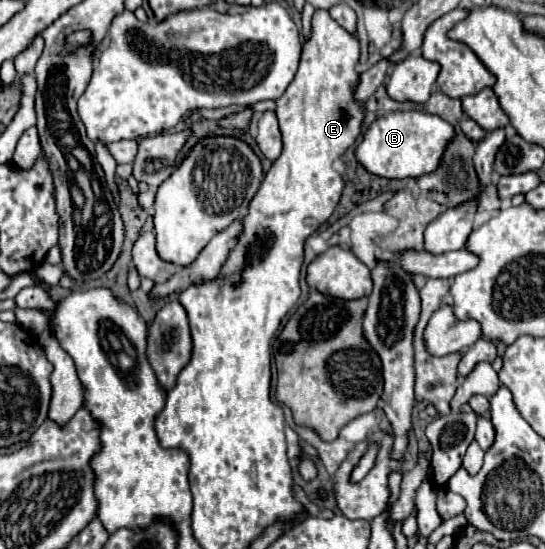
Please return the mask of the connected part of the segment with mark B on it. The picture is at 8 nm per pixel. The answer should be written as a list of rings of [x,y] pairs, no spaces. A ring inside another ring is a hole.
[[[397,111],[379,117],[367,131],[361,145],[355,149],[357,161],[373,175],[387,179],[407,179],[433,173],[447,149],[455,139],[455,129],[451,123],[437,115],[423,111]]]

